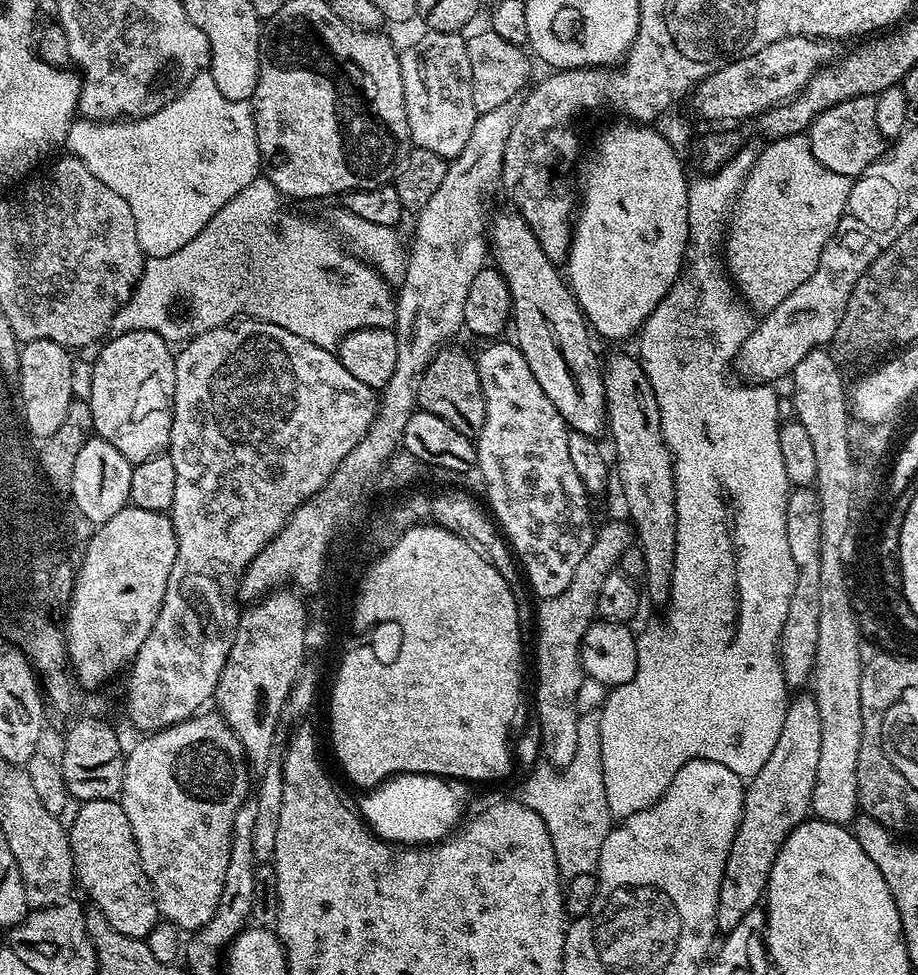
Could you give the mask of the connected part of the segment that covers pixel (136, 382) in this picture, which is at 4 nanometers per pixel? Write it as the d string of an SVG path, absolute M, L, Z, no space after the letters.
M132 334L129 340L116 336L113 348L104 348L96 365L92 368L92 385L88 388L86 399L92 411L92 432L105 440L122 454L128 463L135 466L152 456L159 456L169 447L168 439L172 433L172 387L176 362L169 341L159 334Z

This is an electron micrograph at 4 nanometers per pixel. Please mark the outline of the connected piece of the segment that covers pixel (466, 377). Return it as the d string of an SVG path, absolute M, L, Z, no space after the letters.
M445 347L437 351L421 374L417 382L416 407L419 411L429 412L454 426L458 434L469 438L479 437L484 428L486 406L482 394L480 379L476 370L476 361L464 352L455 352Z

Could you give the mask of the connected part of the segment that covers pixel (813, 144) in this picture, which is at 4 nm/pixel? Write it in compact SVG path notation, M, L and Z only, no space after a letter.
M855 96L828 107L815 117L807 134L807 145L820 164L835 173L855 178L864 172L884 152L884 138L876 129L873 97Z

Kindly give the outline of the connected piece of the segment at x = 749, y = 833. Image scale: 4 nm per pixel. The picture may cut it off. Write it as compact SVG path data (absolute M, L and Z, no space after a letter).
M811 694L793 695L784 711L782 734L778 734L778 742L774 742L774 750L770 750L766 766L762 766L762 770L758 770L758 774L751 777L746 784L742 818L736 828L730 854L726 858L724 877L718 890L716 926L721 933L734 930L734 926L742 922L745 914L750 914L750 910L757 908L765 899L770 870L774 866L778 850L784 845L785 838L792 833L793 828L809 819L814 778L818 774L818 750L822 750L822 722L818 718L818 702Z

